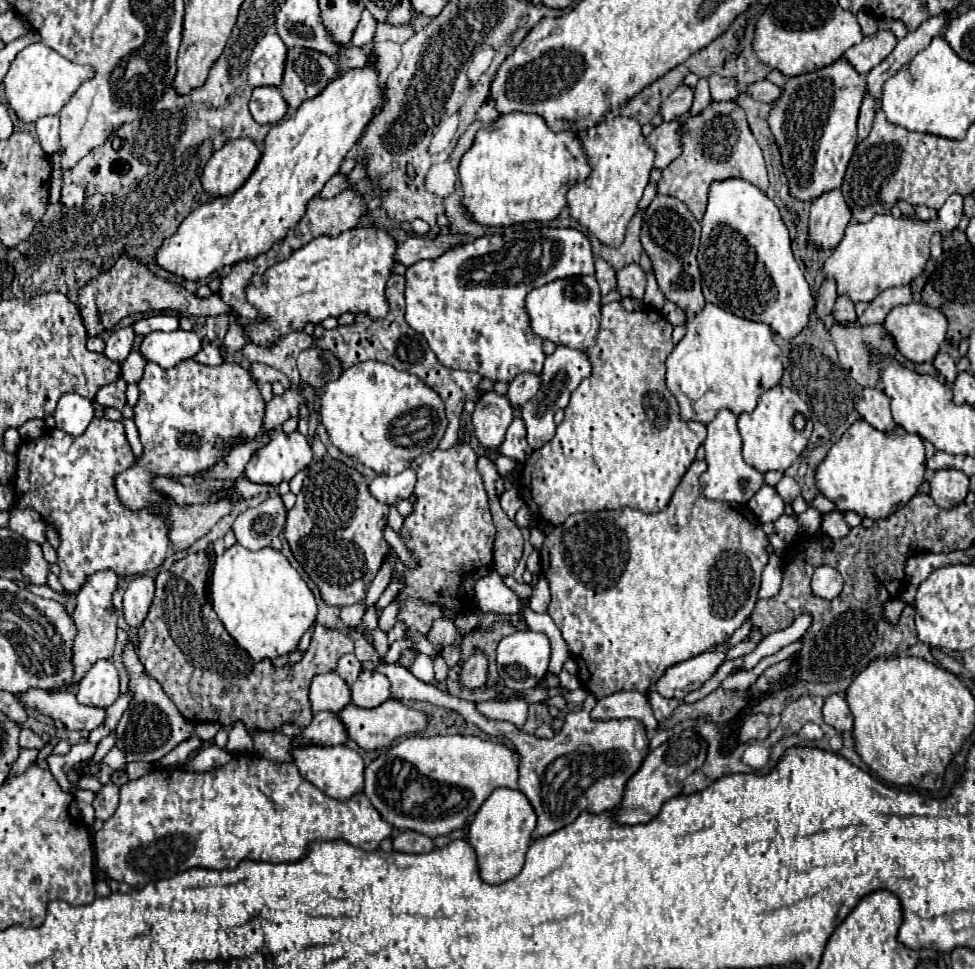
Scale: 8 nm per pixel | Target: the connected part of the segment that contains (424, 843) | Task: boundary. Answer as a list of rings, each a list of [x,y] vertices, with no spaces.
[[[404,830],[394,836],[394,850],[410,852],[410,854],[428,854],[434,850],[434,842],[432,842],[432,838],[420,834],[420,832]]]

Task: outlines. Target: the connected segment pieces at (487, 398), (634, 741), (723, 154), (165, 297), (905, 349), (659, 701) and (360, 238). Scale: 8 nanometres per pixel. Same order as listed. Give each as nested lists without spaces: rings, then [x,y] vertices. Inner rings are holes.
[[[494,390],[486,392],[472,412],[474,434],[484,448],[498,448],[504,440],[508,426],[514,420],[514,408],[506,396],[496,394]]]
[[[380,664],[374,670],[388,676],[392,684],[392,694],[398,700],[426,700],[436,706],[452,708],[466,718],[466,722],[478,726],[490,736],[508,738],[516,752],[520,754],[520,778],[518,790],[530,800],[538,822],[532,832],[532,840],[544,838],[552,832],[558,832],[570,826],[580,812],[602,814],[614,810],[620,800],[628,778],[640,768],[644,756],[648,754],[648,736],[644,726],[638,720],[590,720],[590,711],[596,705],[597,698],[589,694],[584,708],[579,712],[568,712],[564,716],[562,730],[552,740],[540,740],[540,746],[530,746],[530,734],[516,730],[510,722],[490,720],[482,716],[474,702],[466,702],[448,694],[442,694],[436,686],[424,684],[410,674],[408,668],[400,664]]]
[[[712,102],[698,116],[684,116],[682,126],[682,154],[666,170],[662,170],[658,192],[682,200],[696,220],[702,220],[704,216],[708,186],[712,184],[712,180],[744,178],[756,184],[760,190],[768,188],[768,176],[760,146],[750,132],[744,110],[736,102]]]
[[[120,258],[104,276],[94,278],[84,288],[80,288],[78,308],[88,336],[100,336],[104,330],[112,330],[128,314],[140,312],[138,308],[148,308],[148,312],[174,310],[184,316],[220,316],[232,312],[230,306],[226,306],[218,294],[212,294],[210,298],[198,298],[178,284],[170,284],[152,276],[146,266],[130,258]]]
[[[912,302],[900,308],[894,308],[886,320],[884,320],[886,330],[894,336],[896,348],[912,362],[920,364],[920,362],[928,362],[934,360],[934,356],[940,350],[940,344],[946,340],[946,332],[948,332],[948,318],[944,316],[944,312],[940,312],[938,308],[932,308],[928,304],[922,302]]]
[[[648,692],[648,694],[646,694],[646,700],[648,700],[648,704],[652,706],[654,718],[656,718],[658,722],[666,720],[666,718],[672,714],[672,710],[678,706],[678,700],[676,700],[676,698],[664,698],[664,696],[660,696],[658,692]]]
[[[352,228],[342,232],[338,238],[320,236],[296,250],[288,260],[274,264],[264,274],[256,274],[250,280],[246,298],[266,318],[262,324],[246,328],[250,342],[270,344],[282,334],[302,330],[308,322],[318,324],[328,316],[338,318],[346,312],[366,314],[374,320],[384,318],[388,314],[386,282],[394,272],[396,260],[406,266],[420,260],[434,260],[464,244],[464,240],[464,234],[440,232],[434,238],[410,236],[398,246],[398,242],[380,228]]]

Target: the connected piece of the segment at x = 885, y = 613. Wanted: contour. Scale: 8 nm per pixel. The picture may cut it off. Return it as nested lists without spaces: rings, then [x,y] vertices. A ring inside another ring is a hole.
[[[898,598],[888,600],[888,602],[882,606],[882,618],[884,618],[888,624],[898,624],[900,612],[902,612],[904,606],[906,606],[906,604],[904,604],[902,600],[898,600]]]

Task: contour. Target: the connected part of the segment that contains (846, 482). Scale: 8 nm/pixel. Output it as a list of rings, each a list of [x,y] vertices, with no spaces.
[[[856,420],[816,470],[816,484],[826,498],[836,502],[840,512],[858,512],[878,520],[906,506],[918,494],[924,476],[926,448],[918,434],[908,434],[898,426],[892,432],[880,432],[866,420]]]

